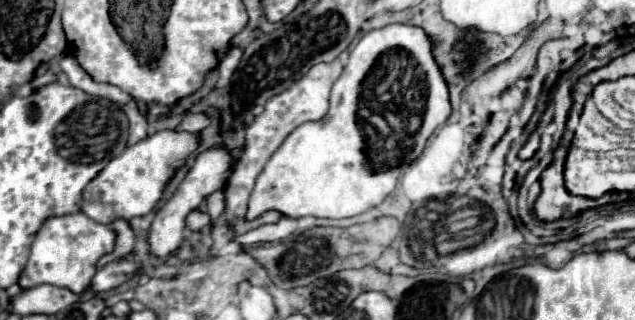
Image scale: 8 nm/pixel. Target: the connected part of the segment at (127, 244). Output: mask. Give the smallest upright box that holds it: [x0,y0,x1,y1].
[97,219,135,267]

